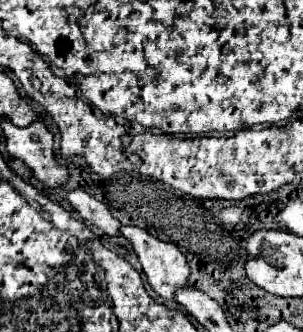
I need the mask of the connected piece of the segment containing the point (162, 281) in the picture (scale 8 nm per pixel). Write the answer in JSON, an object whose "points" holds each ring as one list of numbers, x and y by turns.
{"points":[[121,226,121,236,131,242,147,282,165,300,173,298,175,288,187,284,189,264,173,242,163,242,137,226]]}

